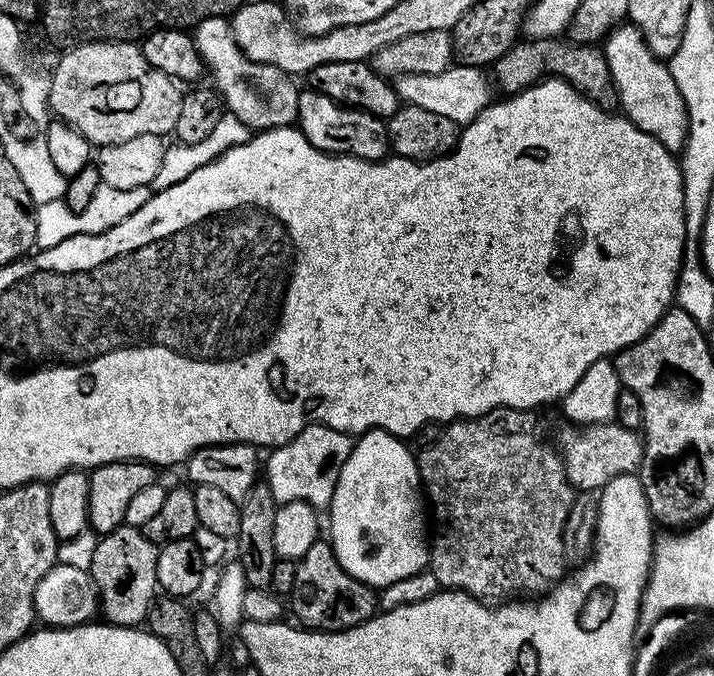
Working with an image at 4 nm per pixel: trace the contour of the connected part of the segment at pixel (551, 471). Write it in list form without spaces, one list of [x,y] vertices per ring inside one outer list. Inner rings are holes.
[[[495,408],[489,412],[482,413],[481,416],[469,416],[467,418],[461,418],[459,420],[451,421],[443,429],[441,437],[437,441],[431,444],[425,444],[419,449],[418,455],[416,456],[416,469],[420,472],[420,482],[422,485],[423,495],[426,497],[427,503],[430,505],[430,516],[436,519],[436,532],[434,528],[434,535],[430,540],[430,571],[434,574],[434,578],[438,578],[441,589],[444,590],[455,590],[458,592],[465,592],[467,596],[475,596],[477,600],[481,602],[500,602],[505,598],[516,598],[521,594],[543,594],[548,591],[549,588],[554,584],[559,584],[566,575],[566,563],[563,556],[563,542],[562,532],[563,527],[566,523],[566,518],[570,512],[572,499],[574,497],[574,489],[572,483],[568,480],[568,470],[564,462],[563,456],[560,455],[559,451],[555,447],[552,448],[544,441],[544,432],[540,429],[540,424],[536,421],[537,413],[532,410],[521,410],[519,408]]]

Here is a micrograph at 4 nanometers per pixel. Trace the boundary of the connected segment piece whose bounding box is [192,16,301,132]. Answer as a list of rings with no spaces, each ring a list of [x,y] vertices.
[[[227,17],[203,19],[196,25],[192,37],[200,57],[214,74],[215,91],[229,115],[238,118],[252,132],[289,127],[297,121],[301,89],[296,86],[291,73],[249,59],[238,46]]]

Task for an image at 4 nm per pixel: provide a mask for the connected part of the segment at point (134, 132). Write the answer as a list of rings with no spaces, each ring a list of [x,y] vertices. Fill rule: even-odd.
[[[99,40],[93,44],[78,44],[75,48],[67,49],[63,53],[64,56],[56,64],[56,69],[50,75],[50,83],[48,85],[48,107],[53,117],[59,118],[64,123],[70,125],[74,130],[88,139],[88,143],[93,146],[103,146],[113,144],[114,142],[127,142],[129,138],[138,138],[138,134],[154,134],[155,136],[167,137],[169,134],[175,133],[176,123],[180,117],[180,111],[186,106],[186,100],[180,97],[181,85],[177,83],[171,76],[163,73],[162,70],[155,69],[143,56],[141,45],[136,42],[105,42]]]

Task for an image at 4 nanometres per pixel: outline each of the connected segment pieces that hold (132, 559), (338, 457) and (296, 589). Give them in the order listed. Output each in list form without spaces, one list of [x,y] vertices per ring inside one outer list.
[[[122,525],[99,537],[92,552],[90,571],[100,598],[99,615],[118,628],[134,628],[143,625],[148,611],[158,595],[158,554],[160,548],[146,538],[143,528]]]
[[[319,422],[309,424],[289,443],[273,449],[264,462],[266,482],[278,504],[286,501],[306,501],[312,507],[322,510],[329,507],[337,485],[341,466],[352,452],[353,439],[349,433],[334,430]]]
[[[327,539],[316,540],[304,557],[295,563],[297,573],[290,595],[290,612],[300,619],[297,621],[303,627],[314,632],[345,632],[377,615],[377,589],[347,572]]]

